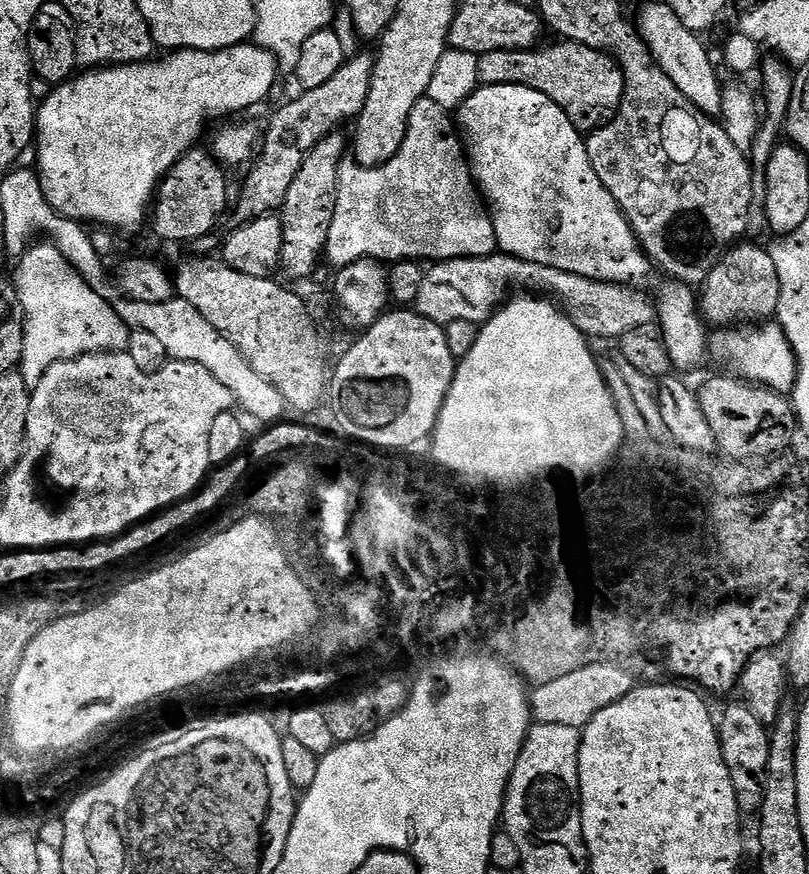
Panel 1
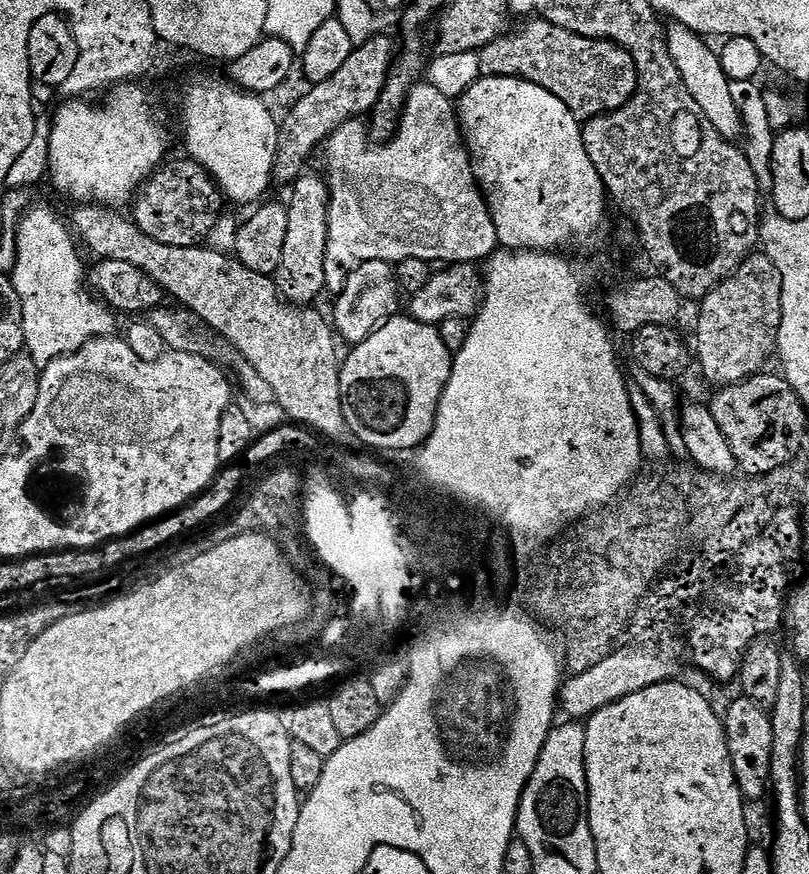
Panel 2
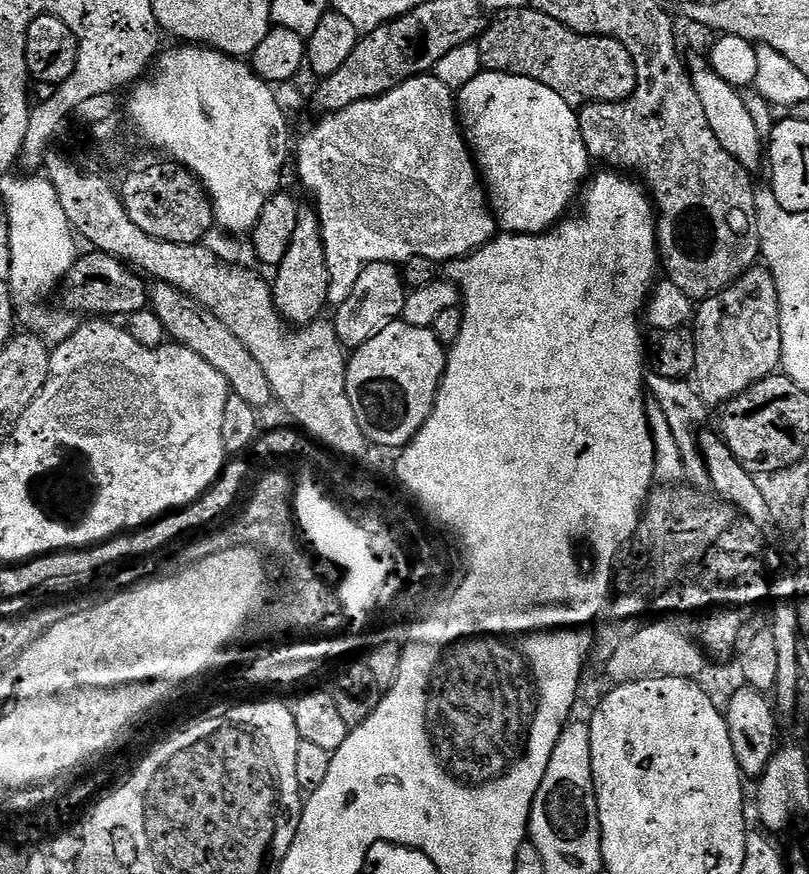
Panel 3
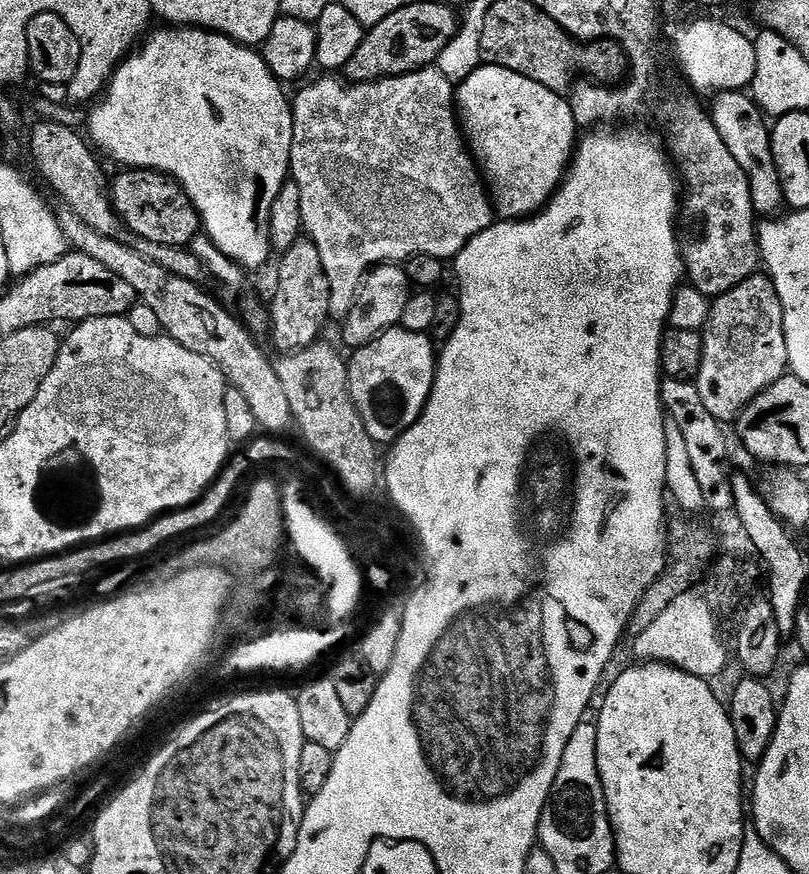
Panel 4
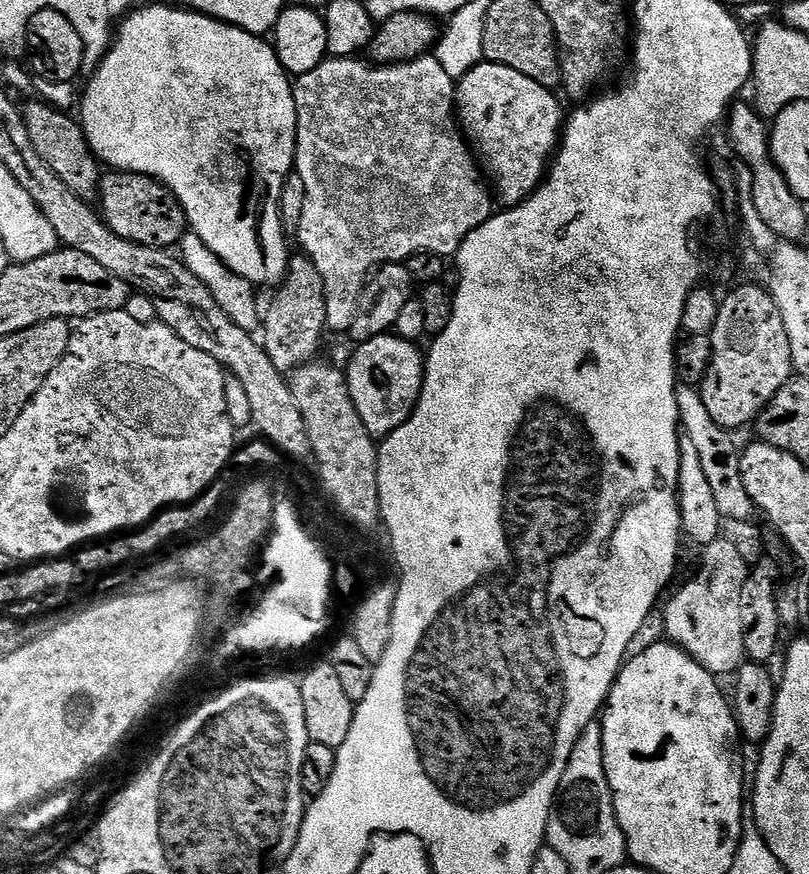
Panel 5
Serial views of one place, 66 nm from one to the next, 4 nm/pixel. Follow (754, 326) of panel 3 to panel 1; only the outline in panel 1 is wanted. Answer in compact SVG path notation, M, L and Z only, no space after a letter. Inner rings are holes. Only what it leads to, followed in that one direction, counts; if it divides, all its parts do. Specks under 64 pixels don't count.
M741 242L729 248L710 278L704 281L698 307L709 325L756 326L776 316L780 297L778 266L774 266L774 258L767 247L759 248L756 244L759 243Z

